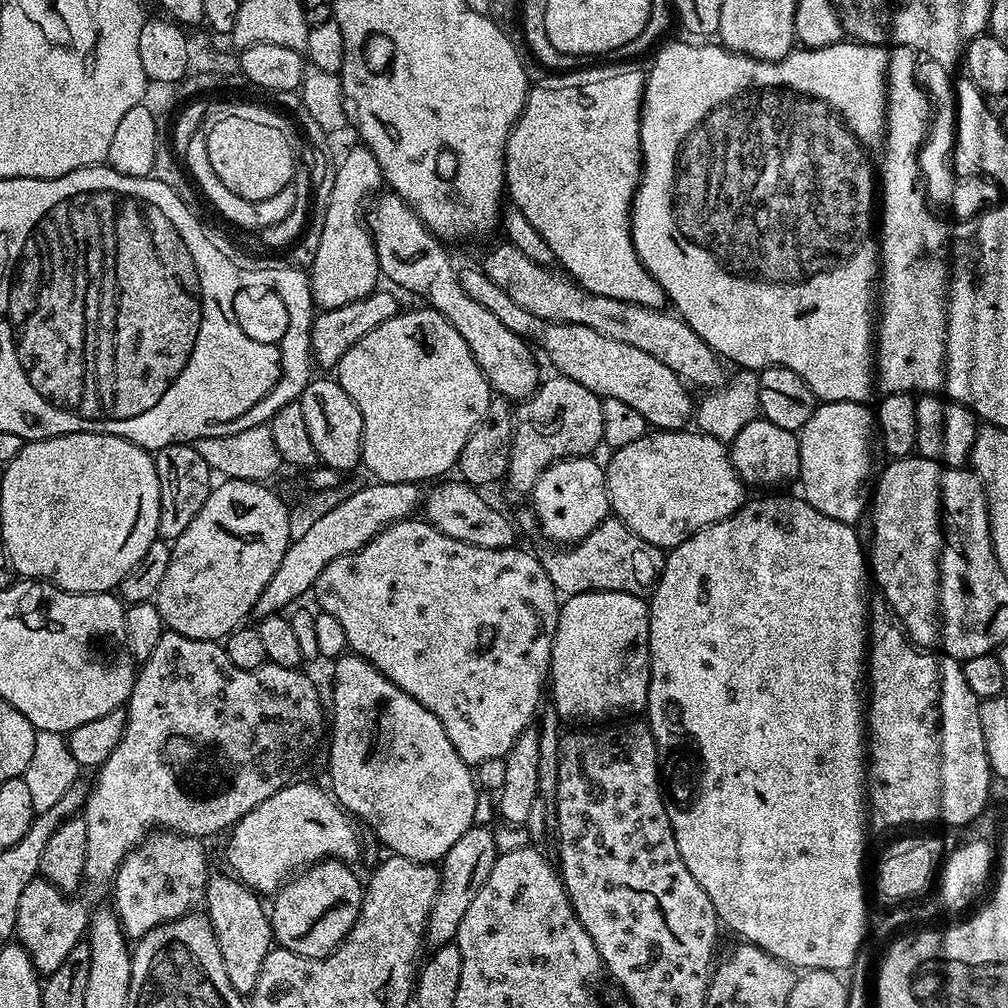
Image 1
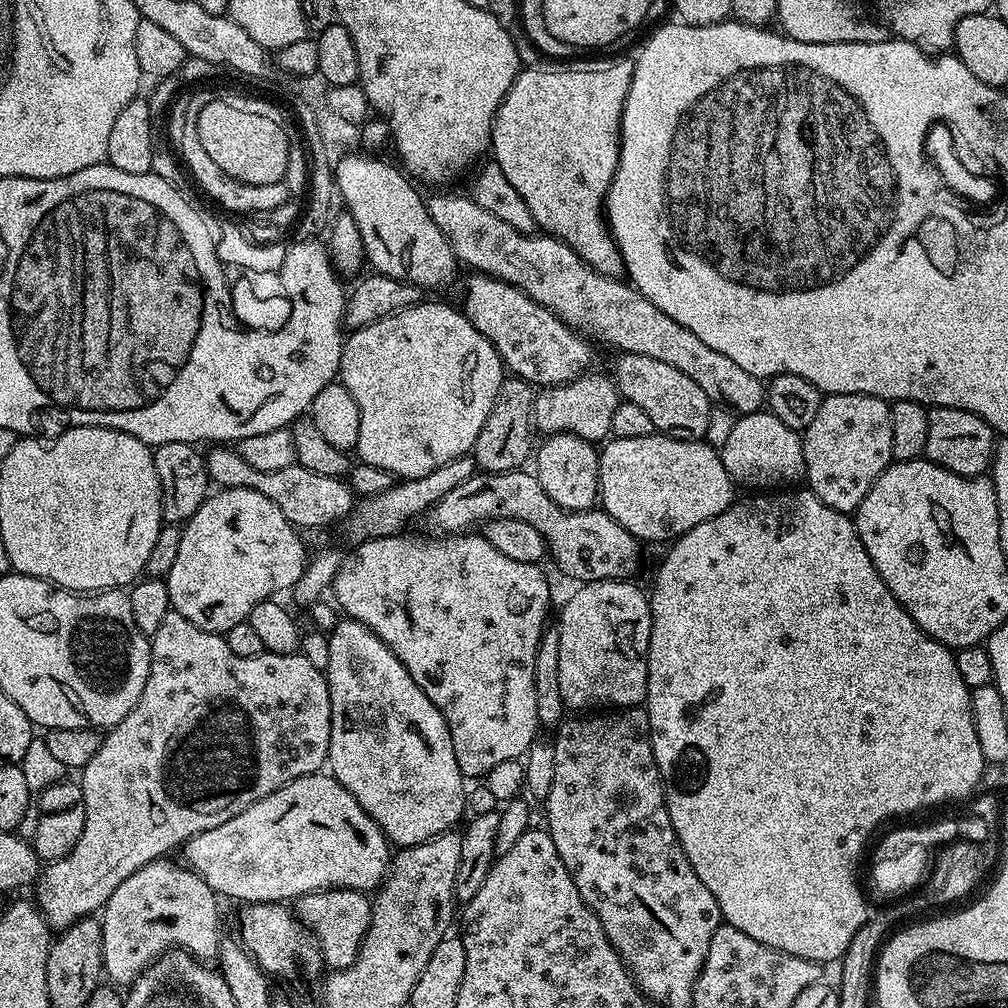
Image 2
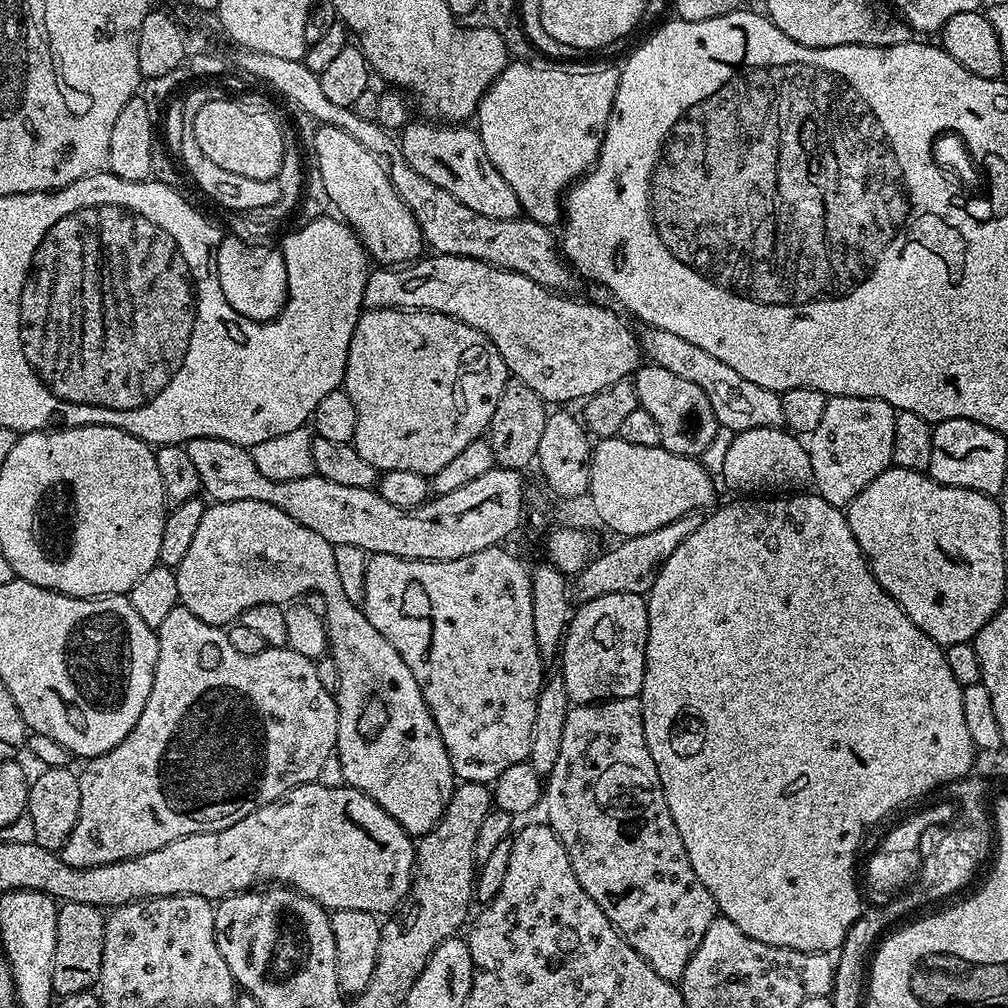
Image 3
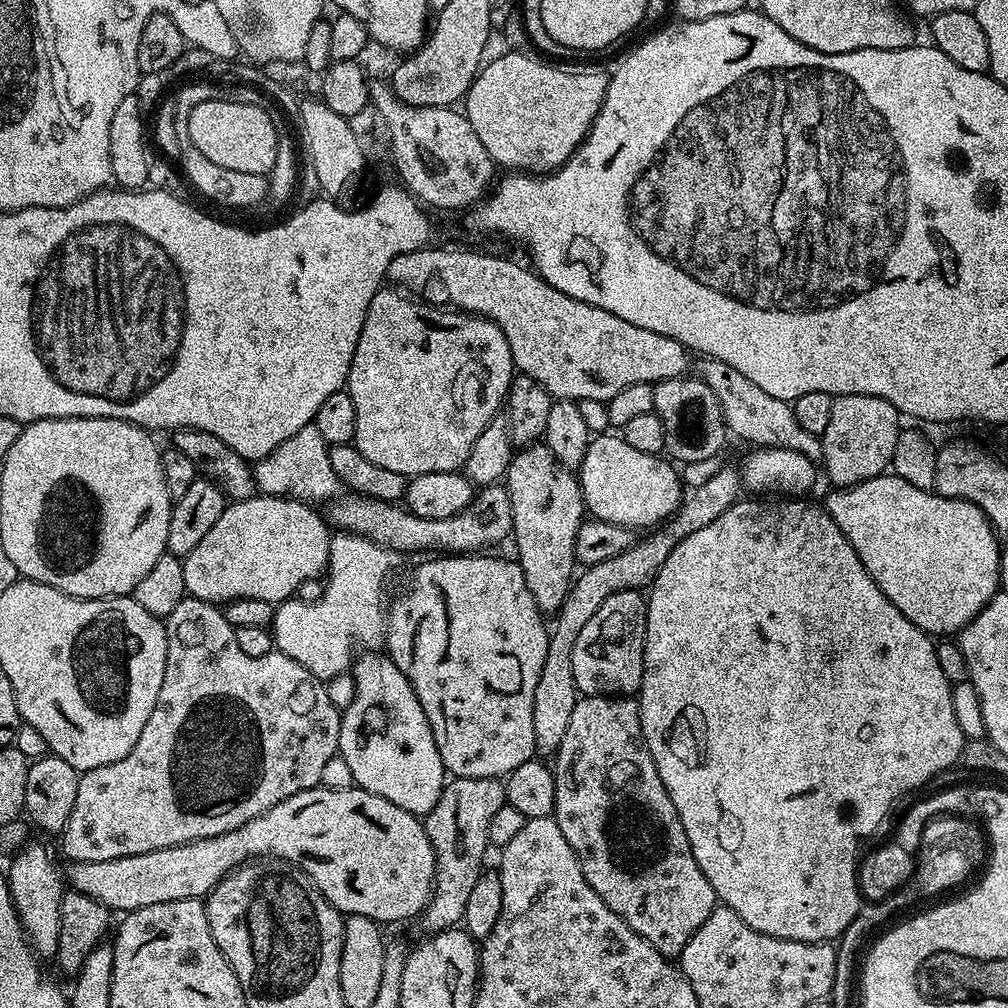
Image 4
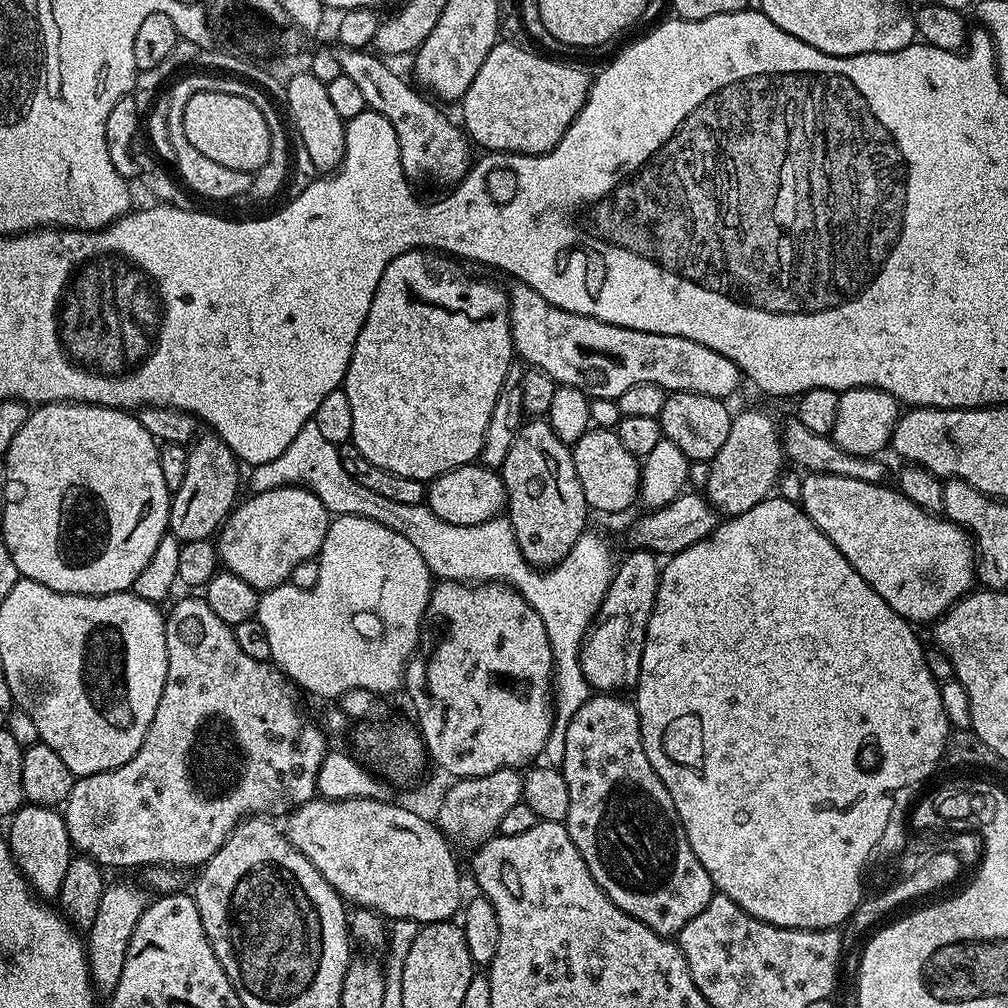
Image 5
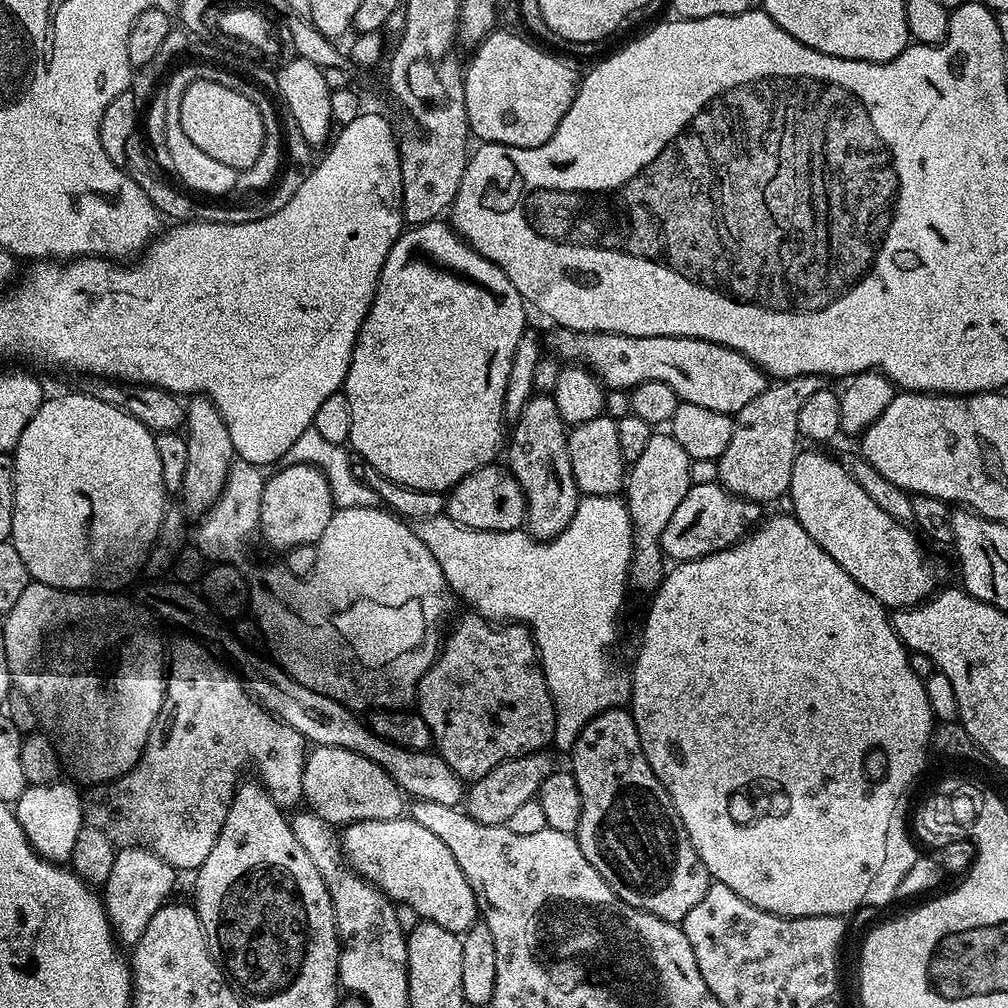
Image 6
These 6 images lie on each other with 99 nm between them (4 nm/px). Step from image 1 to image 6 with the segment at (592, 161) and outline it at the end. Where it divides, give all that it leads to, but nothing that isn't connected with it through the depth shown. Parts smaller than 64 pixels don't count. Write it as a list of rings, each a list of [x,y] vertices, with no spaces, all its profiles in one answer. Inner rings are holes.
[[[493,30],[471,53],[472,65],[463,73],[464,101],[468,115],[468,127],[477,141],[486,144],[505,144],[519,148],[542,146],[558,130],[558,122],[570,110],[576,97],[581,73],[568,60],[543,52],[536,44],[515,36],[512,32]]]

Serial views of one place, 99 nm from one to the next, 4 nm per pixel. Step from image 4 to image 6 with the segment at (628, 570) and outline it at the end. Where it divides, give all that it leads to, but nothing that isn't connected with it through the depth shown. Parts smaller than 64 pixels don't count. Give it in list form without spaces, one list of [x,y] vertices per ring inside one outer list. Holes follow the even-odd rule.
[[[795,376],[789,380],[777,379],[771,386],[765,388],[762,394],[758,394],[758,398],[746,402],[742,410],[734,413],[732,421],[734,434],[730,436],[730,446],[726,446],[726,450],[714,464],[714,468],[720,471],[719,483],[727,492],[733,492],[735,496],[740,496],[744,500],[754,500],[761,506],[767,505],[767,500],[776,500],[787,493],[790,486],[790,470],[794,470],[794,458],[798,451],[796,440],[801,439],[798,430],[798,414],[806,398],[818,394],[818,390],[825,387],[825,384],[826,380],[823,376]]]

